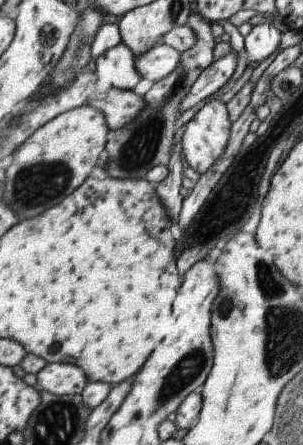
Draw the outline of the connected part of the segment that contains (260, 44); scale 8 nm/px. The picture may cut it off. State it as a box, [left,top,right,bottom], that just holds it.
[244,22,280,62]

